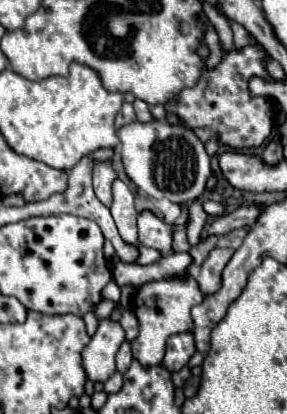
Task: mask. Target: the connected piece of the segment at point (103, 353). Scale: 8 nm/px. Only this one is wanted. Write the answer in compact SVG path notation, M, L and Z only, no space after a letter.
M99 320L97 344L83 350L83 368L93 382L105 382L115 372L115 354L125 342L125 330L117 320Z

